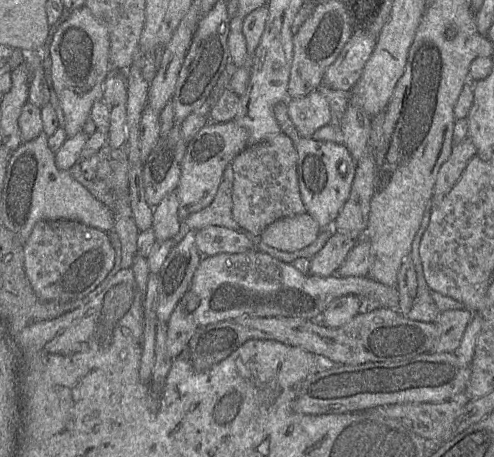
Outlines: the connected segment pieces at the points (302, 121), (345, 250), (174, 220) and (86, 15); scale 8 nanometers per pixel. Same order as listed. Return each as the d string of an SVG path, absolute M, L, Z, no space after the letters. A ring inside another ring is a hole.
M318 90L288 99L287 106L291 121L304 138L312 138L316 130L332 121L329 103Z
M333 231L324 247L309 259L308 273L322 277L336 274L357 240L350 234Z
M172 191L153 208L152 228L155 239L162 241L174 237L180 229L180 221L177 192Z
M86 6L67 11L66 19L51 28L51 78L64 113L64 129L68 138L83 130L94 102L103 97L104 81L111 67L110 39L107 28Z

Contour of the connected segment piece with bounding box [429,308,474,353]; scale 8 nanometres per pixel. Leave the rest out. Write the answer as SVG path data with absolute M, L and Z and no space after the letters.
M466 308L442 311L434 322L438 325L440 337L429 353L454 352L473 316L474 313Z

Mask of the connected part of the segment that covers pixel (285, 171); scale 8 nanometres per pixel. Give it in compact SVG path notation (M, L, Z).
M280 132L247 146L232 160L232 215L246 234L260 236L274 221L307 212L299 191L297 159L291 139Z

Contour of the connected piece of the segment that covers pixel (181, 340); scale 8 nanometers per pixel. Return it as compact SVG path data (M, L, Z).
M181 300L174 308L166 327L166 349L172 360L187 349L188 342L198 327L192 312L183 307Z

